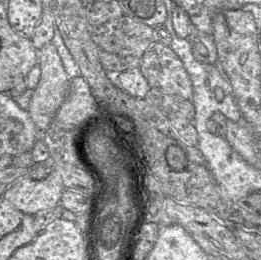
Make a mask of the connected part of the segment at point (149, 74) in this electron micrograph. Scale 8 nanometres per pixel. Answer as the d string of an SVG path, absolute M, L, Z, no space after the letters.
M157 40L150 44L143 54L140 70L150 87L186 100L192 99L191 78L182 60L169 46Z

